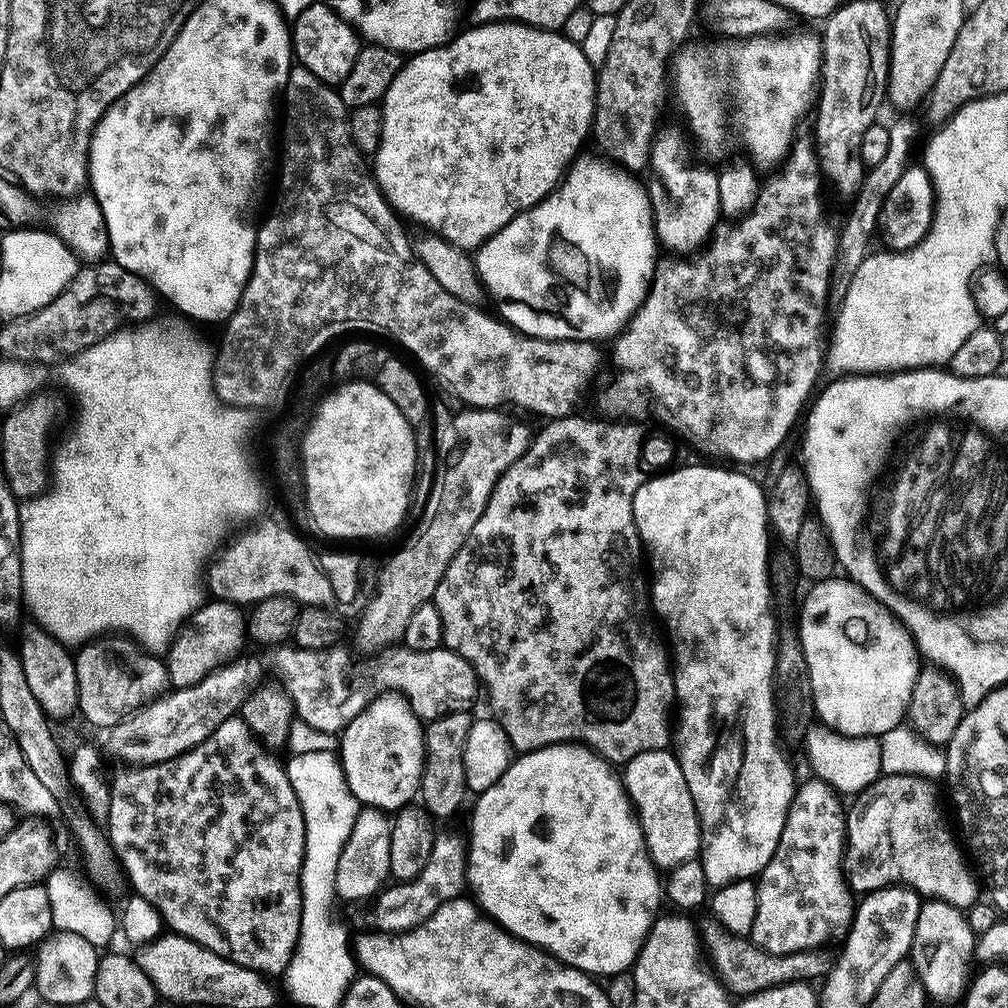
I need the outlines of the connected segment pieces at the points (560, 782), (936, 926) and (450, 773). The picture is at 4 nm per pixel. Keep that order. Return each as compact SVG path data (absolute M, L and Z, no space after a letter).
M579 742L551 744L533 752L517 755L508 765L506 774L502 774L502 778L498 778L494 786L479 793L475 800L476 809L472 812L472 836L467 837L467 887L470 892L472 888L471 895L483 908L484 913L502 925L511 936L533 944L535 948L544 949L551 956L555 956L561 964L569 964L571 968L586 972L593 978L607 978L617 976L619 972L629 971L636 962L640 947L644 945L644 937L651 930L652 922L658 915L656 907L659 906L660 900L662 904L662 876L652 863L647 848L644 847L644 832L640 829L640 821L632 807L632 801L628 799L628 793L624 790L621 773L591 747Z
M929 899L921 903L910 963L916 967L916 974L929 1001L948 1004L951 1000L959 1001L965 995L970 984L968 967L974 961L976 941L977 937L968 925L967 915L961 909L944 900Z
M448 712L447 715L438 717L425 727L424 769L420 775L418 800L433 818L454 815L463 806L464 796L469 795L466 786L464 751L472 722L473 717L468 712Z

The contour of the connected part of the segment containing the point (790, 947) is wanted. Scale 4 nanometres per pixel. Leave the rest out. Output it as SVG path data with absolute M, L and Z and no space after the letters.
M809 779L797 787L776 853L760 872L756 884L757 913L750 939L762 950L779 956L820 950L827 940L843 941L856 914L845 867L846 804L826 781Z

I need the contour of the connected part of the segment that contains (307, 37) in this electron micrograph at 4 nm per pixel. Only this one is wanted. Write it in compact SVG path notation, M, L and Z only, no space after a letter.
M313 2L297 14L290 24L292 51L299 67L310 70L324 86L338 86L358 58L362 47L361 37L351 24L338 15L326 2Z

